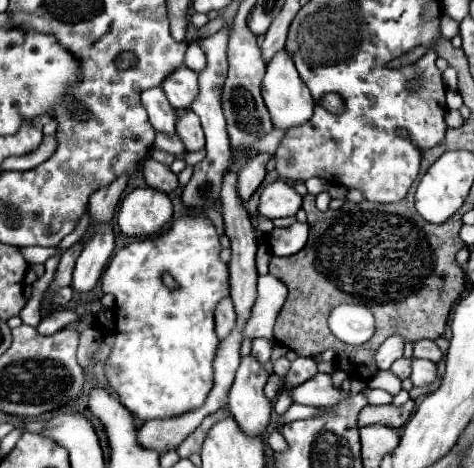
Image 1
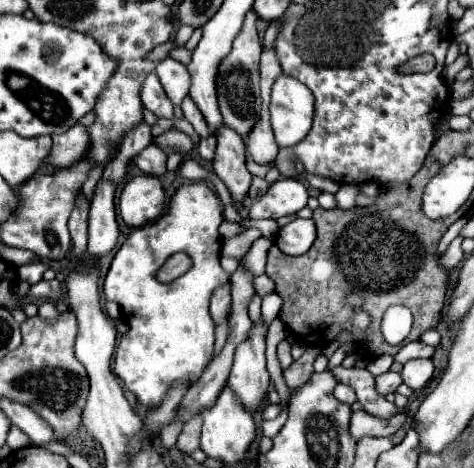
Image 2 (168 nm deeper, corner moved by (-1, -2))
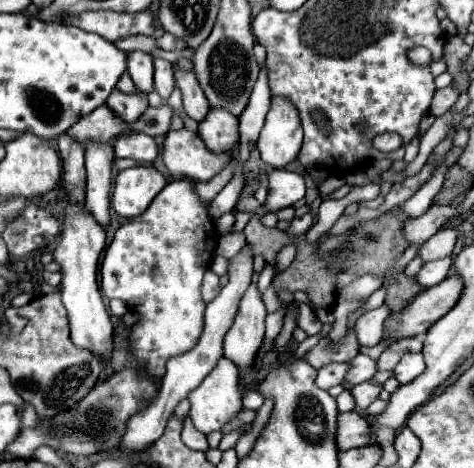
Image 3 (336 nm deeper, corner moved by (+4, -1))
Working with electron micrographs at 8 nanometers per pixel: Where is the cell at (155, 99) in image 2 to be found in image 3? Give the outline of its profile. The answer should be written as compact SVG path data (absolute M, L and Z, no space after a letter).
M131 52L131 58L127 58L127 72L139 92L145 96L153 92L153 56L145 52Z

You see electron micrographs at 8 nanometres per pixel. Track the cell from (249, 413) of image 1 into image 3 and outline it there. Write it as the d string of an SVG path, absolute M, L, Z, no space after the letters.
M255 284L249 286L241 298L235 322L225 336L225 356L243 372L247 372L257 358L265 338L265 304Z

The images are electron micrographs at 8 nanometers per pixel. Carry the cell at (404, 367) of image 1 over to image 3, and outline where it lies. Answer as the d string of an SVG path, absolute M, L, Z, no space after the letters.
M367 380L367 382L357 384L351 390L351 394L355 398L355 410L357 412L363 412L379 396L379 392L381 392L381 384L377 384L375 380Z

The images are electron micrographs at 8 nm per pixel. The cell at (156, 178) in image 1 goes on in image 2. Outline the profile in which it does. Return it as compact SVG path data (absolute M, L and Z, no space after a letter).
M150 145L148 149L140 151L140 155L136 155L134 165L148 175L162 175L166 173L166 153L160 147Z

